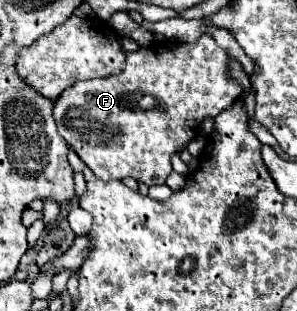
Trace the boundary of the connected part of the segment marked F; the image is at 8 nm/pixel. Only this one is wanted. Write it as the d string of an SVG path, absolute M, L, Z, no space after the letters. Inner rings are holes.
M202 36L194 44L170 42L168 46L164 44L164 50L162 46L148 46L138 52L126 52L126 68L122 76L84 80L62 92L54 104L58 132L94 176L104 182L124 180L130 176L146 186L164 184L172 172L172 154L178 154L186 142L198 134L204 118L218 116L242 94L240 84L226 76L226 64L226 52L210 36Z

